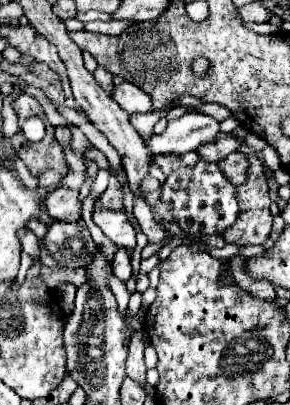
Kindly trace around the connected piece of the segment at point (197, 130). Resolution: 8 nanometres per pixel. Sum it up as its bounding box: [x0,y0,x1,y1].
[148,112,220,154]

